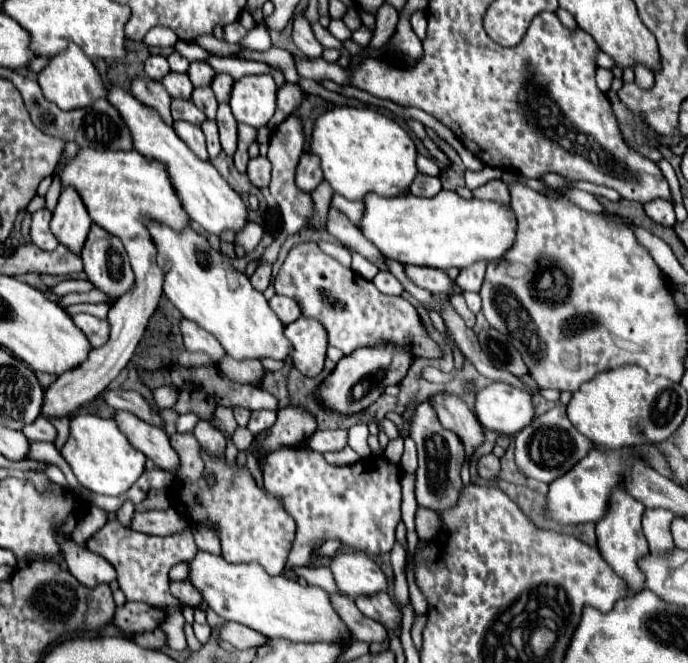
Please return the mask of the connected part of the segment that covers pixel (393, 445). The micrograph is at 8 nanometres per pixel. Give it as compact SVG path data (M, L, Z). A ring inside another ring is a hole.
M399 437L389 441L385 449L384 455L386 459L390 459L390 461L394 461L394 463L399 464L403 451L404 451L404 439L402 437Z

